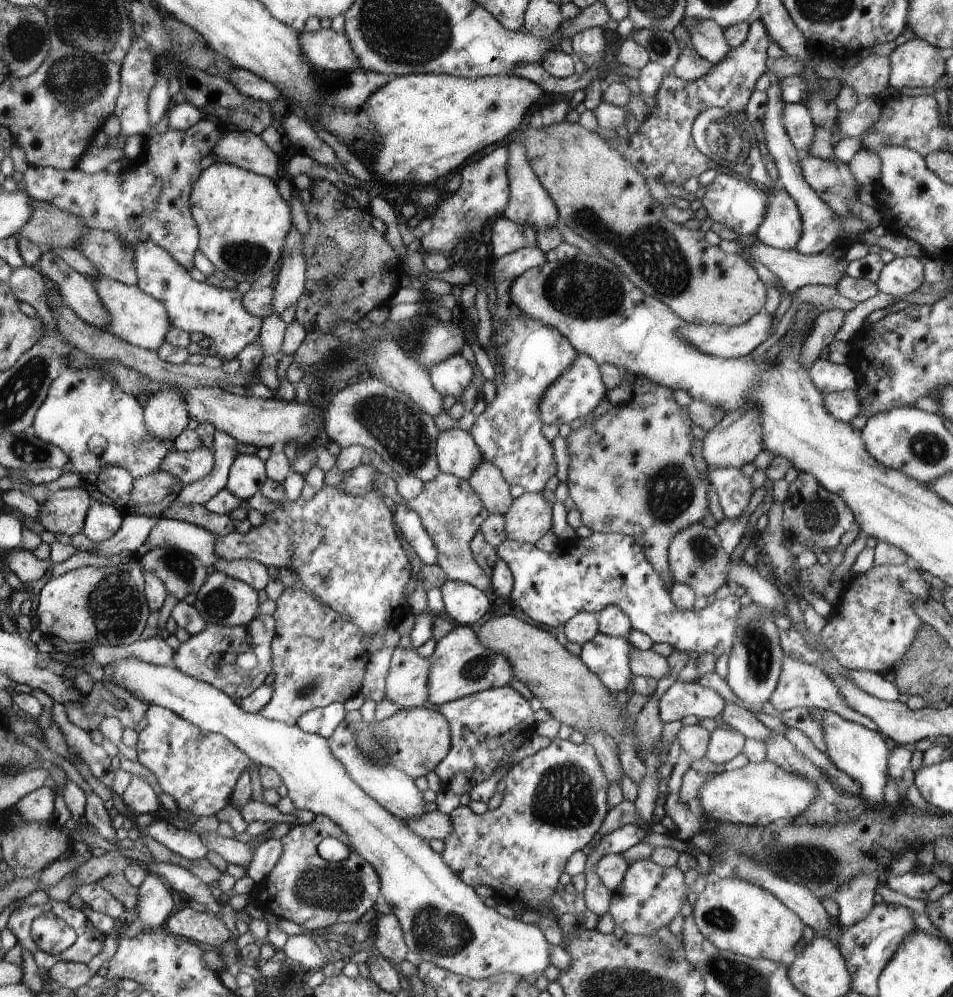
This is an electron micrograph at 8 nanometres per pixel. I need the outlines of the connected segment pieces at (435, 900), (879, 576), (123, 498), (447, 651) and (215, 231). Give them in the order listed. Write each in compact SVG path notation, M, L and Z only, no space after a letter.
M120 658L109 665L112 666L112 664L114 664L114 672L110 672L108 668L108 674L104 680L116 680L119 687L125 688L142 703L166 708L176 716L182 716L184 720L200 726L200 730L223 734L238 745L253 764L268 766L278 772L283 785L288 789L295 811L312 811L315 815L334 820L348 834L350 846L356 850L356 854L364 856L364 860L368 860L368 864L372 864L380 874L384 901L390 904L391 914L400 920L408 949L419 954L422 960L432 962L448 972L472 979L489 978L501 973L521 976L543 974L544 970L552 965L551 944L547 942L543 931L536 925L509 919L504 914L500 915L496 910L488 908L474 892L474 887L464 884L464 881L448 868L443 857L428 846L426 840L410 832L410 828L402 820L392 816L392 813L355 784L355 780L352 780L344 766L332 754L328 739L306 733L295 725L274 722L260 715L249 714L236 705L226 693L206 682L187 676L173 666L158 666L136 658Z
M910 563L872 566L864 574L843 583L840 602L832 606L826 626L820 632L822 646L847 670L874 674L884 674L886 669L893 672L894 666L908 654L908 648L912 648L920 626L924 626L922 618L914 612L914 604L932 598L932 585L926 584L920 570Z
M112 466L104 468L98 474L95 485L98 491L114 502L114 507L128 509L134 480L134 476L126 468Z
M456 625L452 632L436 642L436 648L427 660L430 662L428 704L432 708L487 689L506 687L514 679L510 660L504 654L498 656L480 644L479 636L476 636L470 625Z
M214 163L202 171L191 192L192 217L199 226L199 250L216 267L235 282L255 282L270 272L284 256L284 244L292 232L292 216L288 200L279 194L276 181L238 166Z

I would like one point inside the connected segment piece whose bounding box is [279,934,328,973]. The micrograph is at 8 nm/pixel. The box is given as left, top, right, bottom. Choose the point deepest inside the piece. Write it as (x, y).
(303, 949)

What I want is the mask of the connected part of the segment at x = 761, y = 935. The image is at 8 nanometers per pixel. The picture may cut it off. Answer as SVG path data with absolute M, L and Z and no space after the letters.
M711 879L693 909L696 927L716 948L754 959L781 962L782 954L800 942L806 928L803 920L774 894L738 879Z

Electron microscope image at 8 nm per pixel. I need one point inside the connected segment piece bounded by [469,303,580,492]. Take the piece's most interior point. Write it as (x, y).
(509, 432)

